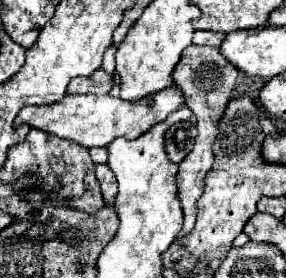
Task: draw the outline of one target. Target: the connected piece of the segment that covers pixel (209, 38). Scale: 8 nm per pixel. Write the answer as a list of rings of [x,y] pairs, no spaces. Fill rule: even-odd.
[[[196,31],[194,33],[194,43],[196,45],[208,45],[208,47],[220,47],[224,33],[214,33],[214,31]]]

